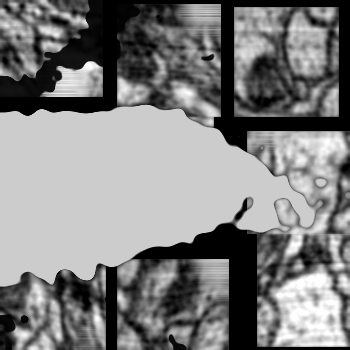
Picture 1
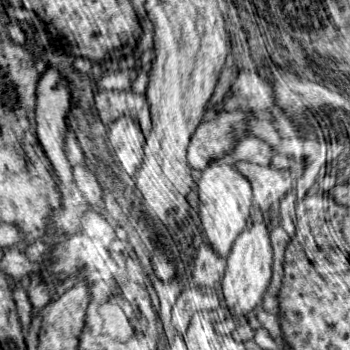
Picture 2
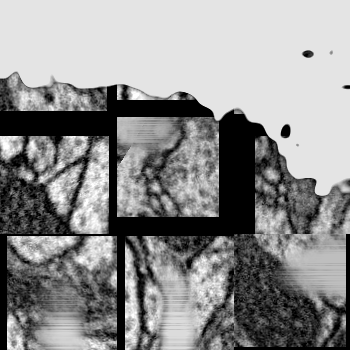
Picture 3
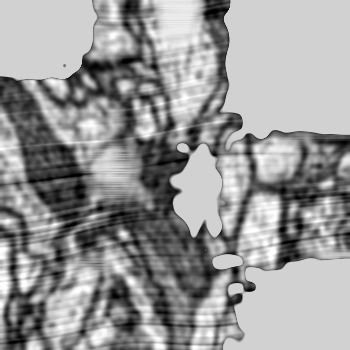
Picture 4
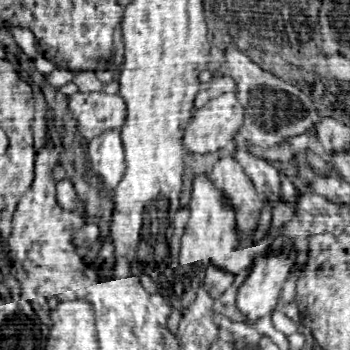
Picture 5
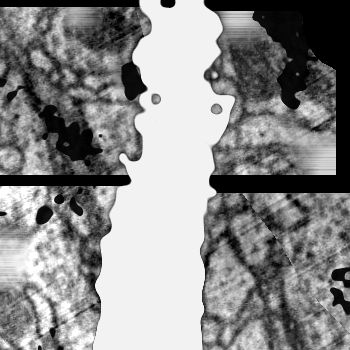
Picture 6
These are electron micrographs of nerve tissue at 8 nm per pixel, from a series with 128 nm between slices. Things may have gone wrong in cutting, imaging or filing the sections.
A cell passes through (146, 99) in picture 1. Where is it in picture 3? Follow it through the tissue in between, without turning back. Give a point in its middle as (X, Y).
(61, 189)

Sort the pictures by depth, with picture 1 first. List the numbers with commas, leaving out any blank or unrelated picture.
1, 6, 5, 2, 4, 3

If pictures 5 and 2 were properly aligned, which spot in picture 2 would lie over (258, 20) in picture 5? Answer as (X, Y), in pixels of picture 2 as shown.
(273, 3)

